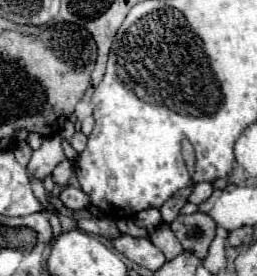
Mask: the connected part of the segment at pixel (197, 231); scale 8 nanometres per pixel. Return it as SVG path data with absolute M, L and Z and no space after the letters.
M196 212L196 214L180 214L172 224L172 232L180 240L186 252L192 252L200 260L204 260L210 242L214 240L216 234L216 224L208 214Z

